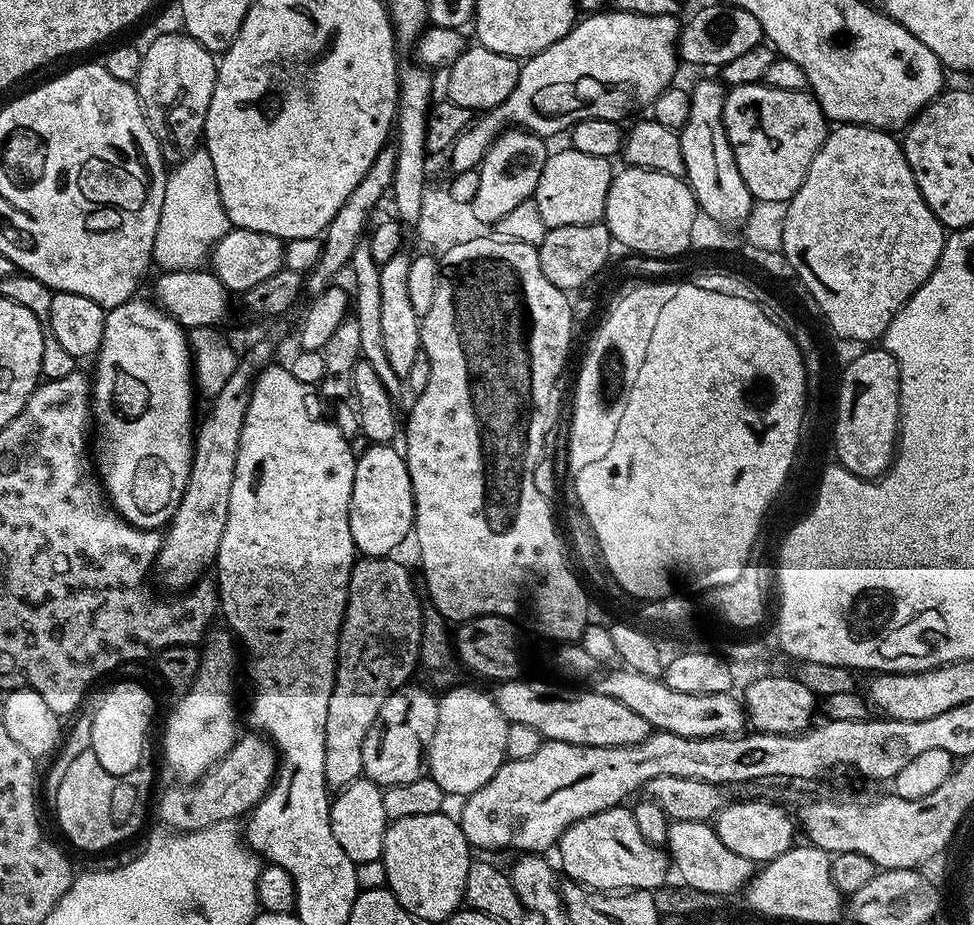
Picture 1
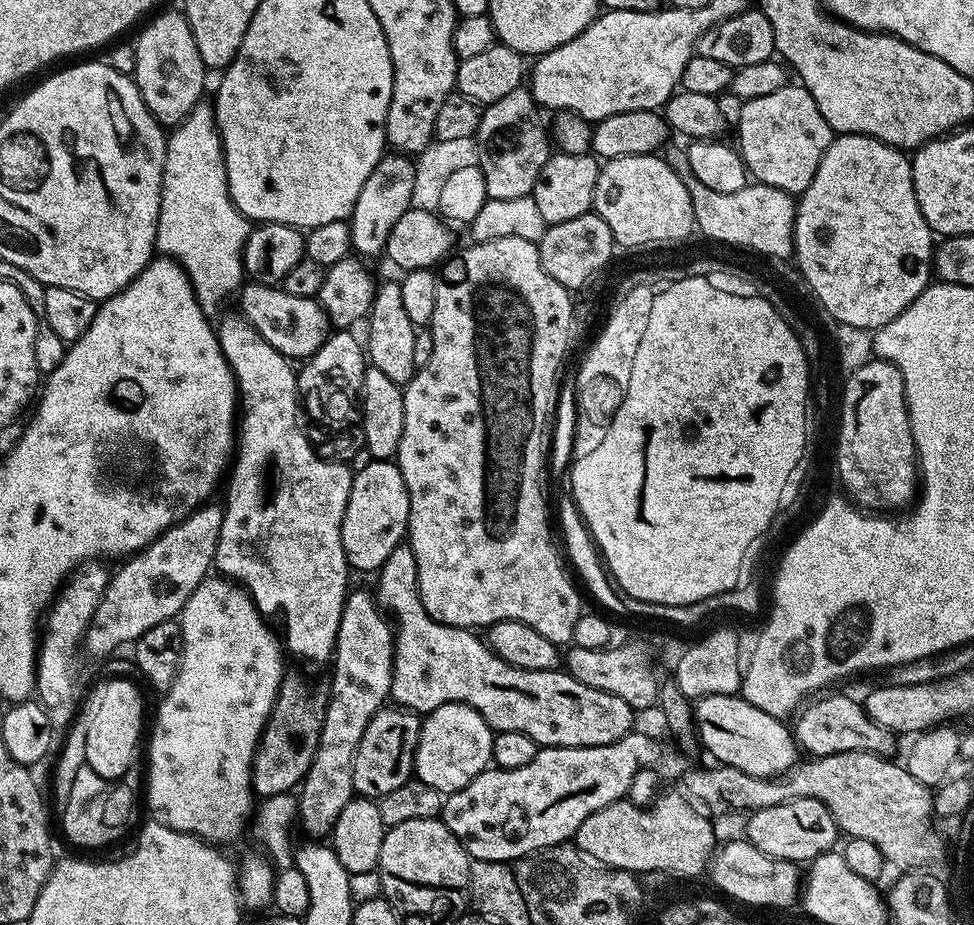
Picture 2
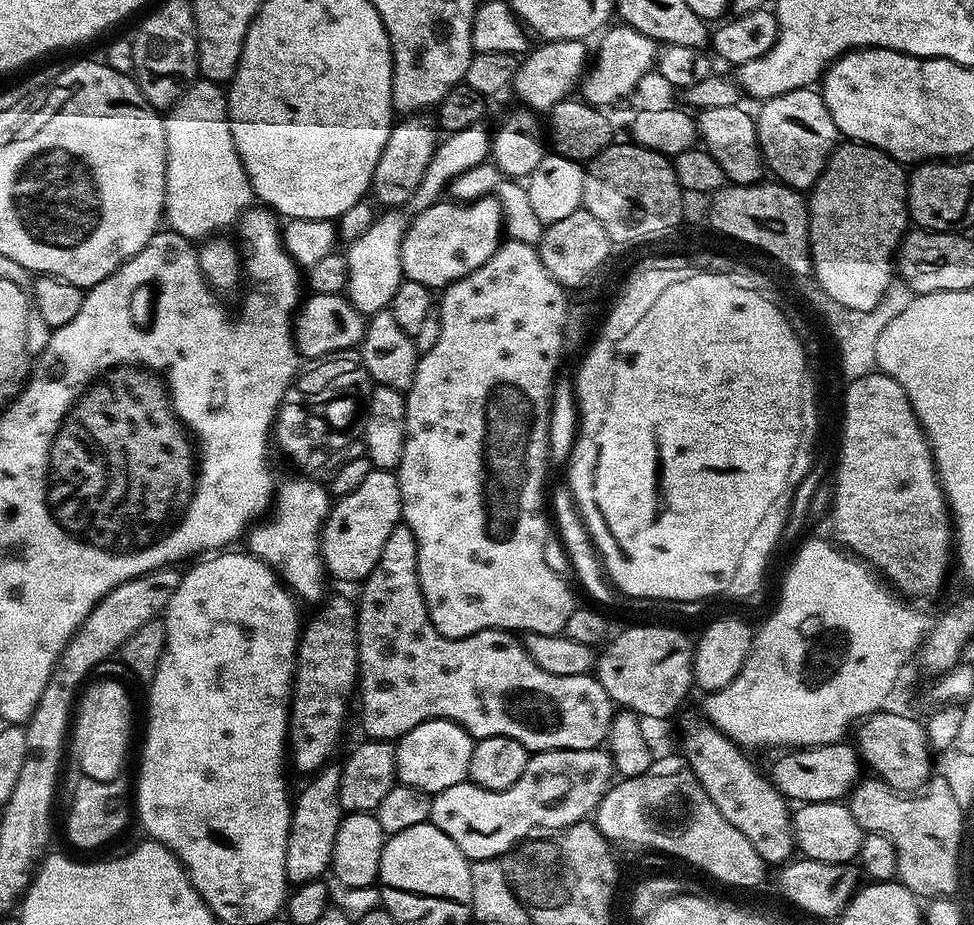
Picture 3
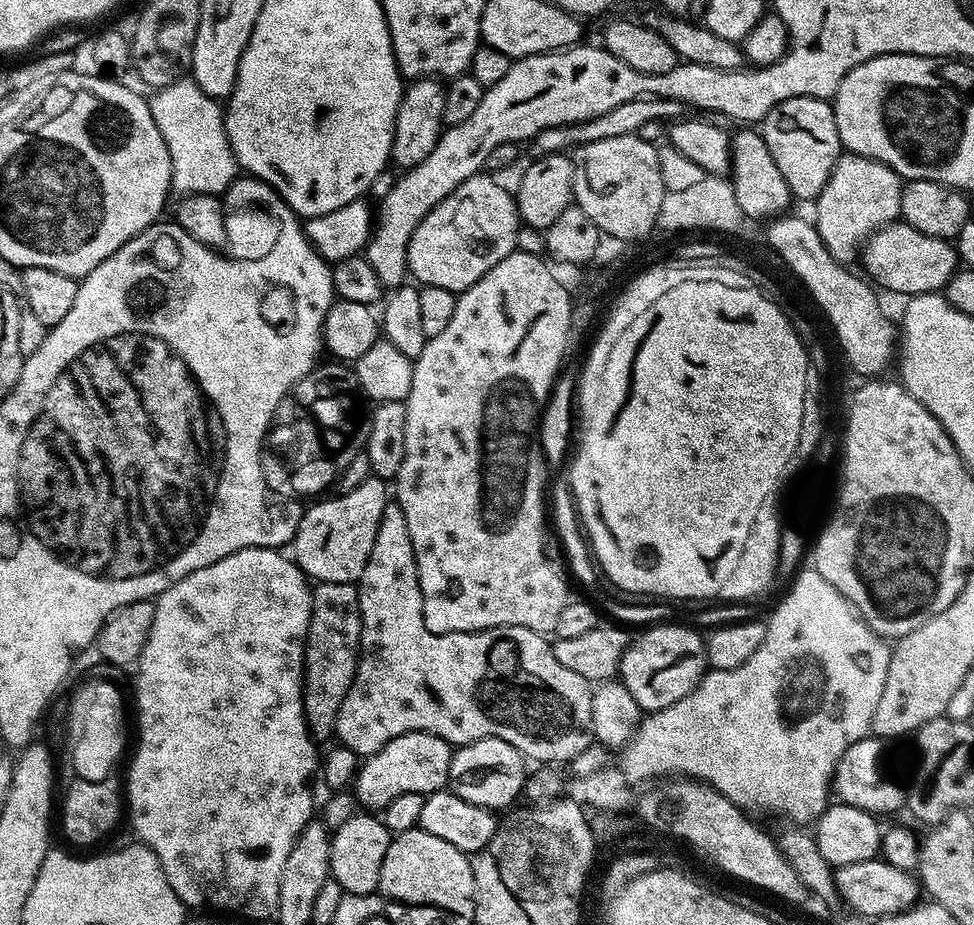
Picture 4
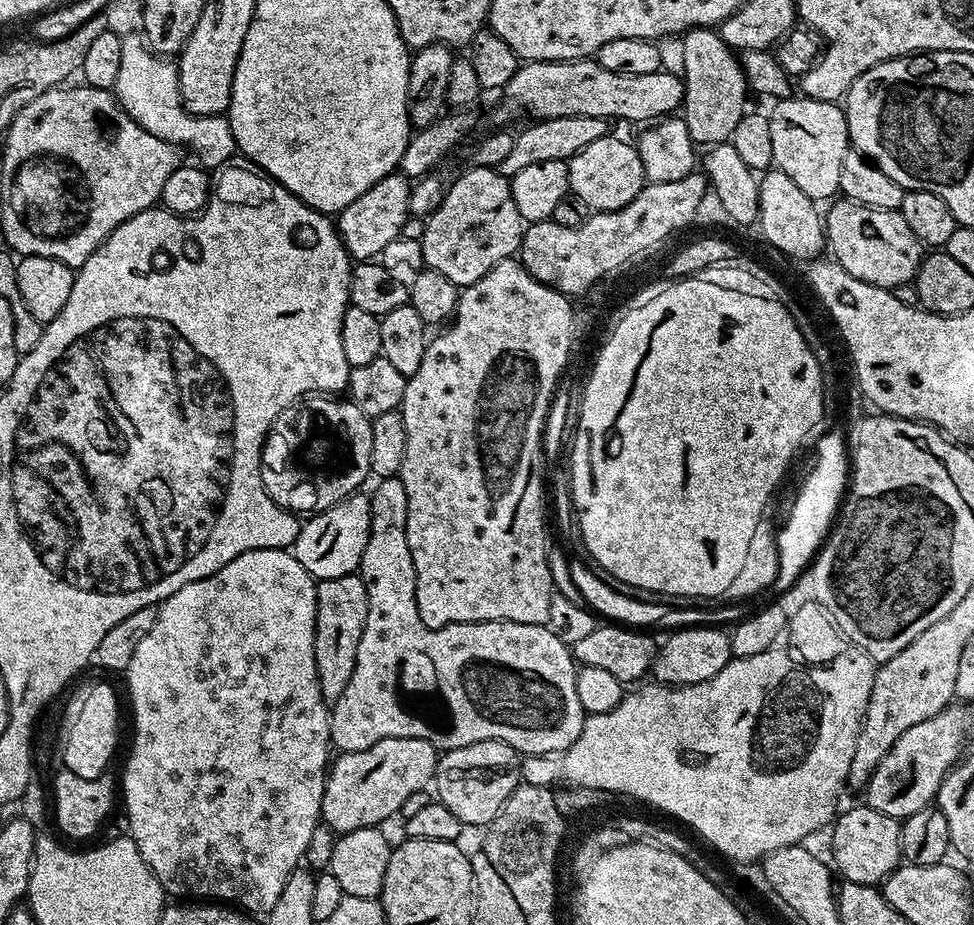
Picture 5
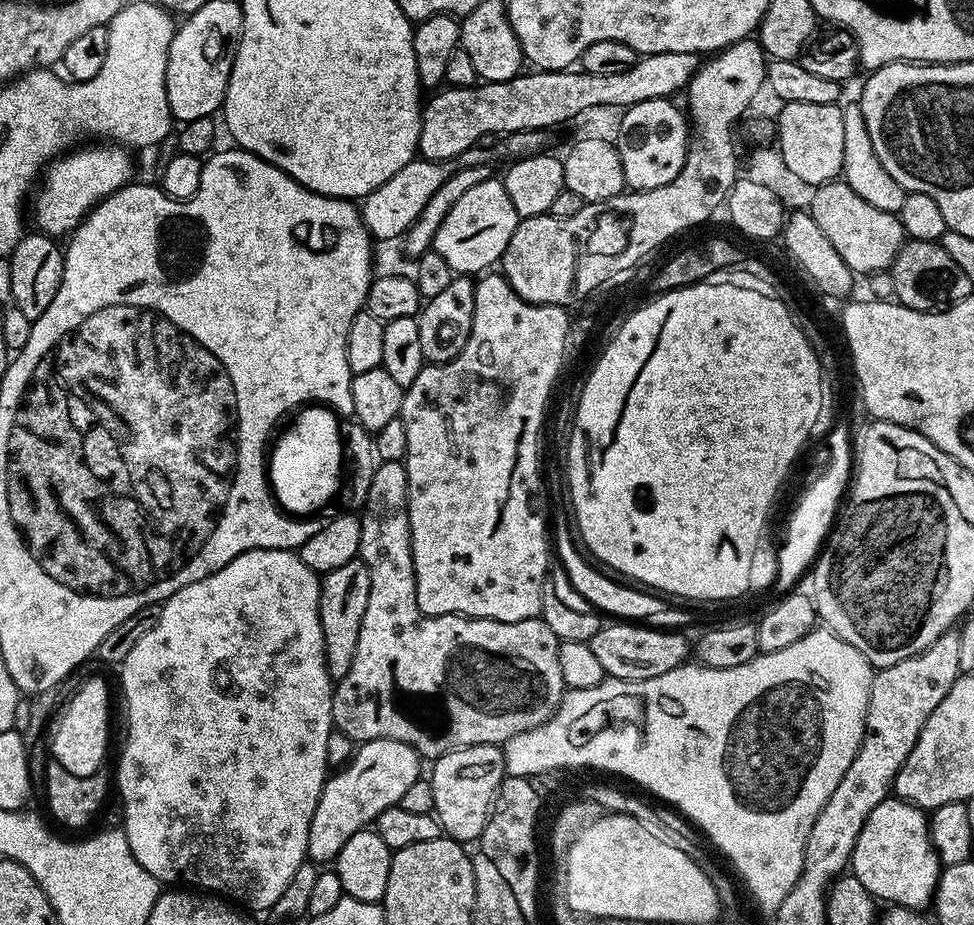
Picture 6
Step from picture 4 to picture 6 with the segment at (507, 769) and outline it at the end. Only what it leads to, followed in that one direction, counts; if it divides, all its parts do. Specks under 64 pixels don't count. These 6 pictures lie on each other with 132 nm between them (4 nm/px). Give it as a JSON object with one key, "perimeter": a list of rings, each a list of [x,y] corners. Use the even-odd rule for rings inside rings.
{"perimeter":[[[479,744],[478,746],[466,746],[444,756],[435,757],[430,773],[432,789],[434,790],[434,815],[440,822],[443,835],[447,839],[457,842],[479,841],[488,817],[494,807],[496,792],[500,789],[506,775],[504,770],[504,749],[498,744]]]}

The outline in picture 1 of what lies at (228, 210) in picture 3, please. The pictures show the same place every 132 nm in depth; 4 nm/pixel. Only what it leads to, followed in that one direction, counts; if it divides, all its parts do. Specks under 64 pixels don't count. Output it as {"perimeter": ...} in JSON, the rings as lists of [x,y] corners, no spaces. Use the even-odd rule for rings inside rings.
{"perimeter":[[[194,150],[167,173],[162,214],[154,238],[152,259],[165,272],[195,272],[209,263],[216,243],[230,231],[228,215],[218,194],[214,162],[206,150]]]}

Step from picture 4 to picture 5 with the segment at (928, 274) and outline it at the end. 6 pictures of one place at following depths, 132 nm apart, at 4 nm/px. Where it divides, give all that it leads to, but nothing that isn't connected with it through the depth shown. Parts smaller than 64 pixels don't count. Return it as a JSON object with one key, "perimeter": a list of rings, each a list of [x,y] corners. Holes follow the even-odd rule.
{"perimeter":[[[847,198],[837,199],[832,206],[823,217],[826,244],[830,250],[832,247],[831,255],[846,274],[854,274],[854,278],[862,282],[889,290],[899,289],[899,284],[907,280],[908,283],[915,281],[922,259],[922,245],[918,238],[914,238],[899,210],[871,208]]]}

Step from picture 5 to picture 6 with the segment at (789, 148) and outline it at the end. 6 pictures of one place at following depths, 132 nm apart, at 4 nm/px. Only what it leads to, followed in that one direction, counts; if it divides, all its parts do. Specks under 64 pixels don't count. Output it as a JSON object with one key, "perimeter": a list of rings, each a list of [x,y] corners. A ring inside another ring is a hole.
{"perimeter":[[[810,102],[784,104],[778,120],[778,149],[789,173],[800,179],[801,185],[831,184],[843,173],[842,114],[840,104],[818,106]]]}

